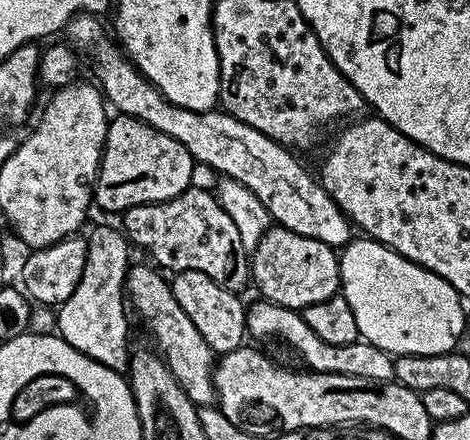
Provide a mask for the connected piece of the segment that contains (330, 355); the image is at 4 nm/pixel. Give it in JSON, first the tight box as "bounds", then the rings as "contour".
{"bounds":[246,298,395,380],"contour":[[[259,298],[256,304],[246,309],[247,332],[250,335],[263,336],[262,338],[278,338],[284,340],[293,350],[297,350],[300,361],[312,372],[332,372],[333,374],[349,374],[357,378],[370,380],[395,379],[395,361],[392,353],[381,350],[377,346],[368,344],[360,338],[349,346],[329,346],[305,326],[302,315],[298,311],[286,308],[283,305],[272,304],[270,301]]]}

